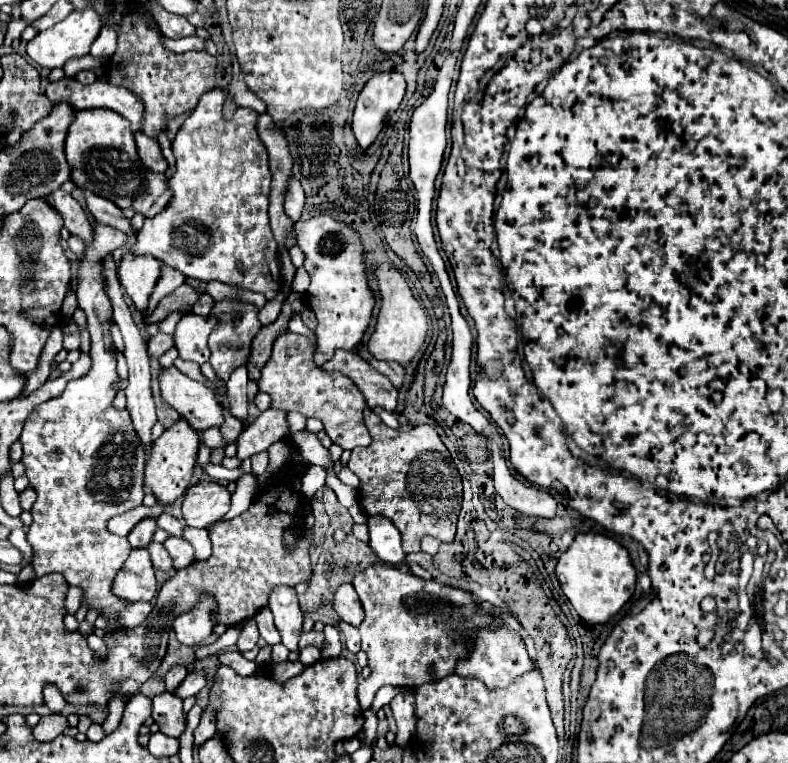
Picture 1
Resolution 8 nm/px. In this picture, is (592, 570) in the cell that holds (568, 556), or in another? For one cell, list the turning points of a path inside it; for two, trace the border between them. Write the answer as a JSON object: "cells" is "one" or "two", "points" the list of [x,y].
{"cells":"one","points":[[581,560]]}

